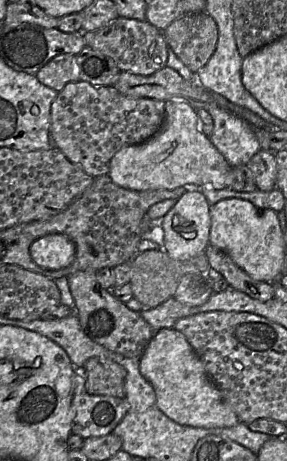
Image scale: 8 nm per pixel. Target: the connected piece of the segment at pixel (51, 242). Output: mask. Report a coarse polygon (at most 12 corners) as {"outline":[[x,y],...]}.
{"outline":[[63,234],[42,236],[30,245],[40,267],[70,265],[76,248]]}

